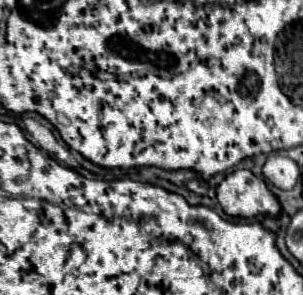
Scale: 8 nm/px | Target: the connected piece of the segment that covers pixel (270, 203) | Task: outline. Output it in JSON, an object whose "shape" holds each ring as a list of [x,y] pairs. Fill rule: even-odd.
{"shape":[[[247,169],[229,173],[217,187],[217,199],[223,211],[231,217],[279,215],[281,203],[271,193],[263,179],[257,179]]]}

